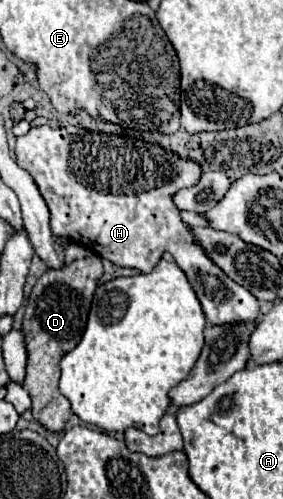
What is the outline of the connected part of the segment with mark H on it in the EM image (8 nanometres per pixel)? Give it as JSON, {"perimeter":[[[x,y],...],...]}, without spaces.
{"perimeter":[[[78,125],[66,127],[32,127],[26,135],[16,141],[16,163],[26,169],[36,181],[40,195],[44,197],[50,209],[50,227],[58,237],[68,237],[86,249],[98,253],[102,259],[112,261],[120,267],[132,267],[140,273],[150,273],[164,251],[170,251],[178,263],[178,267],[186,273],[196,297],[204,309],[208,323],[224,325],[236,321],[256,321],[260,317],[258,301],[252,293],[248,293],[242,285],[232,281],[214,261],[196,245],[196,237],[192,237],[190,225],[186,225],[180,217],[178,207],[174,205],[174,195],[180,189],[194,187],[202,177],[200,163],[192,159],[184,159],[170,149],[164,149],[156,143],[148,143],[144,139],[130,139],[124,135],[112,133],[94,133]]]}

